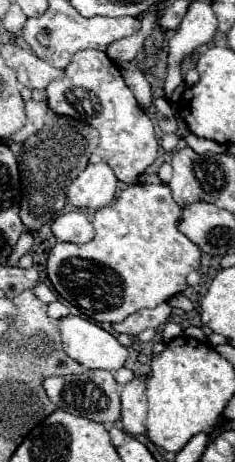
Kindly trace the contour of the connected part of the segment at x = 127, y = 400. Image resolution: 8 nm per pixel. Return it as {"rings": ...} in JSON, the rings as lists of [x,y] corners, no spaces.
{"rings":[[[135,377],[131,383],[121,387],[121,429],[129,437],[143,435],[145,415],[147,415],[145,377]]]}

